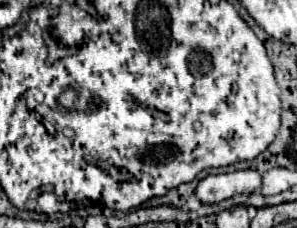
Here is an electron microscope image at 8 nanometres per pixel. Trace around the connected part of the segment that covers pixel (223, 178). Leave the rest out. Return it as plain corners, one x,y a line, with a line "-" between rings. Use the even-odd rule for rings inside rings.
238,169
222,175
208,175
196,187
202,203
220,203
238,193
254,193
262,187
262,175
256,169

